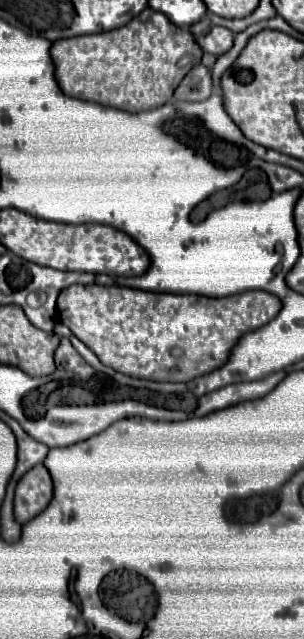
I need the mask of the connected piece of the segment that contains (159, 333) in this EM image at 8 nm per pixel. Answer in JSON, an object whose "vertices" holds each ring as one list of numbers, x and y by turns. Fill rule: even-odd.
{"vertices":[[74,284,64,288,58,296,60,322,64,322,78,340,86,342,86,346,94,350,104,366,110,366,134,378,150,378,158,382,190,382,220,368,228,360,230,350,238,342,238,338,268,324,280,312,280,308,282,304,278,296,262,290,242,292,226,298,208,298,194,294,158,294,124,286]]}

